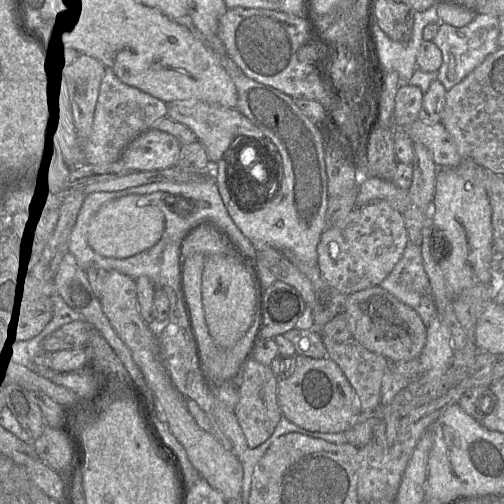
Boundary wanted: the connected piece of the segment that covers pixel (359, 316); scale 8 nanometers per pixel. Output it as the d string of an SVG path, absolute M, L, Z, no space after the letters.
M380 285L347 296L344 311L349 317L351 336L367 350L385 357L390 363L419 358L426 343L426 329L418 313L399 301Z

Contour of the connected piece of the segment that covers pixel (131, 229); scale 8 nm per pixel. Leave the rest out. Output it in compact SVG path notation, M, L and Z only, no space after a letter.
M132 186L110 192L116 197L109 199L94 214L87 231L87 241L91 248L105 257L128 258L155 245L164 231L162 211L150 205L144 194L126 194L124 192L142 186Z

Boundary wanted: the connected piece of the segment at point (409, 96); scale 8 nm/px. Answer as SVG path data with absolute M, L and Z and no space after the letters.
M413 85L400 86L396 92L393 110L395 127L408 127L418 120L424 93Z

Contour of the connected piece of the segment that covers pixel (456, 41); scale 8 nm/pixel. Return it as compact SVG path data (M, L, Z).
M478 14L469 24L463 27L441 23L432 40L442 53L442 63L437 71L437 80L449 91L480 65L489 54L500 48L498 36L498 18L490 14Z

